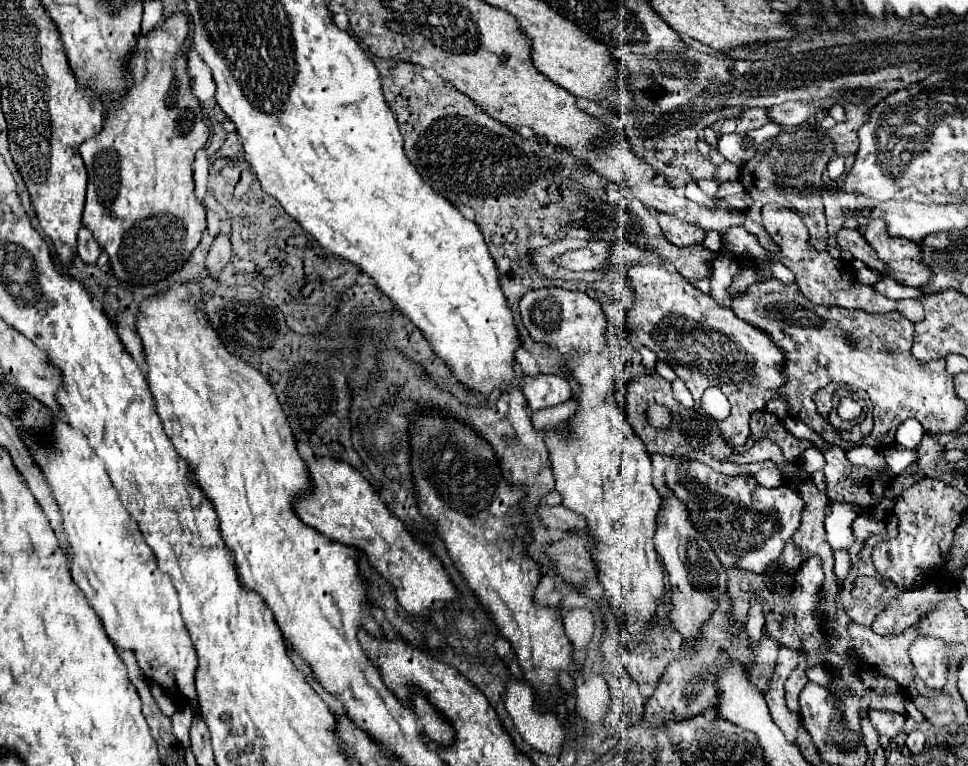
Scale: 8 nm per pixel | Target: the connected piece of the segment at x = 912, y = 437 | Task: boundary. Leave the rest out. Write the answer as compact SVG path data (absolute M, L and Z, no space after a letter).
M905 419L897 429L897 443L907 449L917 449L923 437L923 427L917 419Z

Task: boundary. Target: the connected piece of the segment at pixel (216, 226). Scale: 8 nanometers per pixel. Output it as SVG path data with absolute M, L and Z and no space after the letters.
M206 209L206 220L209 234L212 238L215 238L220 232L221 221L218 215L209 209Z

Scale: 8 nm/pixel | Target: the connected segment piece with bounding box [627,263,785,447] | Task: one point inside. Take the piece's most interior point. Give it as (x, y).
(707, 345)

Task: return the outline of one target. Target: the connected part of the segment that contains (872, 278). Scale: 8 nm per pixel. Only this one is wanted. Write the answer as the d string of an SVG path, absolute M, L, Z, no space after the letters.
M865 267L865 269L861 269L861 271L857 271L857 275L855 275L855 279L859 281L859 283L865 283L865 285L875 285L879 279L881 279L881 275L877 273L877 271L873 271L873 269L869 269L869 267Z

